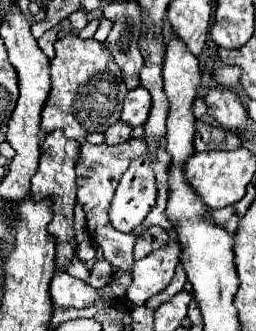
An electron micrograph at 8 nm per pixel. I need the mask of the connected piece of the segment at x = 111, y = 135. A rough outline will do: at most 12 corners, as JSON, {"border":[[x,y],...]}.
{"border":[[124,122],[104,132],[104,142],[110,146],[130,138],[132,128]]}

